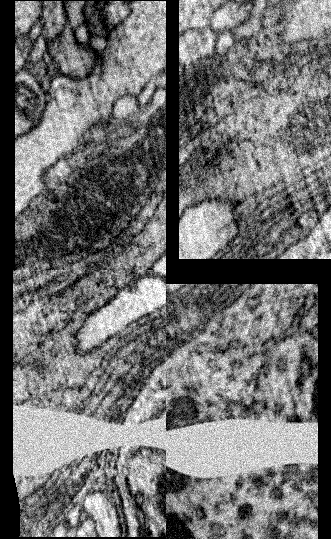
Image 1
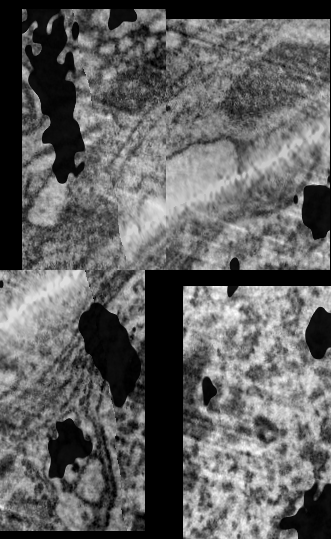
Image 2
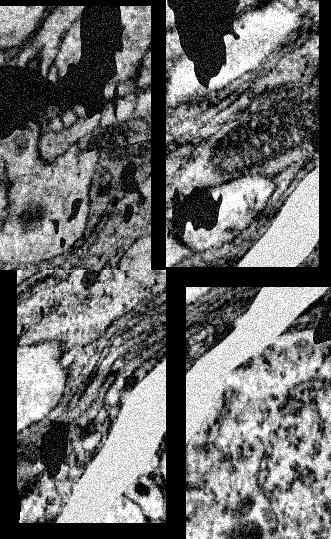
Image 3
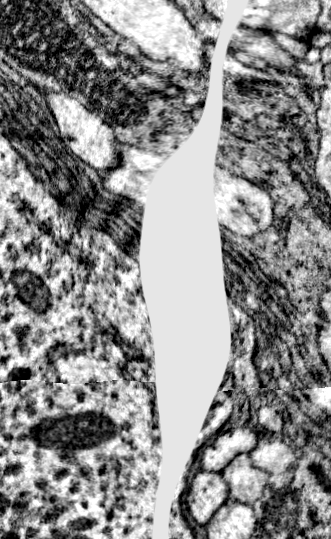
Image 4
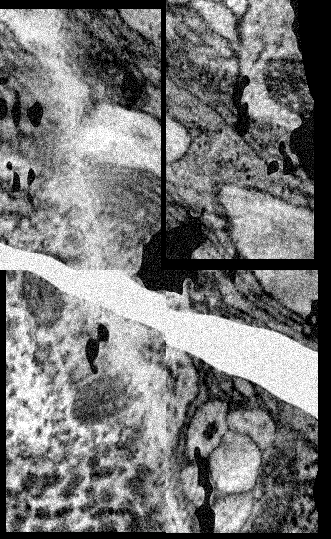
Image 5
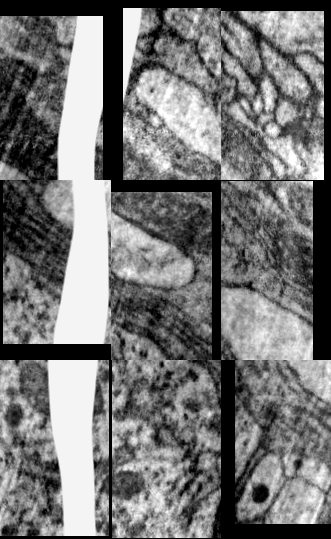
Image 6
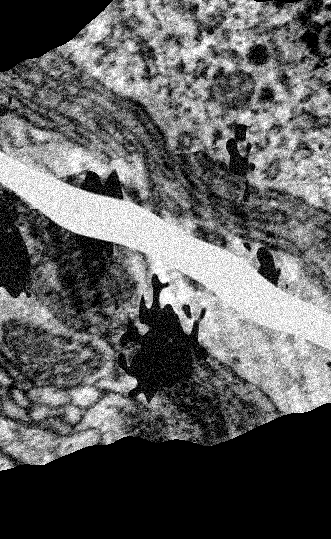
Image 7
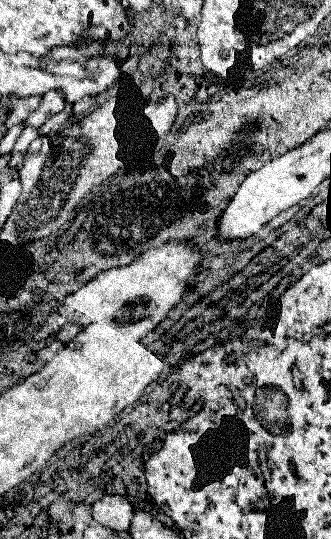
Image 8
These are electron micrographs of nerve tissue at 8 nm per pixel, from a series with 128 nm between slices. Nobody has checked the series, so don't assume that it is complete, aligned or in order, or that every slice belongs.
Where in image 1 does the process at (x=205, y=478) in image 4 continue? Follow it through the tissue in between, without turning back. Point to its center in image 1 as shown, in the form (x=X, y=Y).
(x=107, y=520)

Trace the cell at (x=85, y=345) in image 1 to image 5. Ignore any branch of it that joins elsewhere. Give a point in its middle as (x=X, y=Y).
(x=127, y=138)

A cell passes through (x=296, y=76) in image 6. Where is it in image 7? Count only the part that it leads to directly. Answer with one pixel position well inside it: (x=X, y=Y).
(x=37, y=448)

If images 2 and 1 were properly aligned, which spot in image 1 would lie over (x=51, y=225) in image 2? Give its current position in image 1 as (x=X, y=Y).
(x=54, y=242)

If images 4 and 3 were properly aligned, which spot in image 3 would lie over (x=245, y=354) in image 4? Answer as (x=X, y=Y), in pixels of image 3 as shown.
(x=212, y=446)

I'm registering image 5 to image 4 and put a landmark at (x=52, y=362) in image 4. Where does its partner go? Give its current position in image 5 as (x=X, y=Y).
(x=57, y=343)

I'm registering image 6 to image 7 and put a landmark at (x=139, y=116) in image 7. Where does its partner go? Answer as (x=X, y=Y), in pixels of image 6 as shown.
(x=54, y=289)

